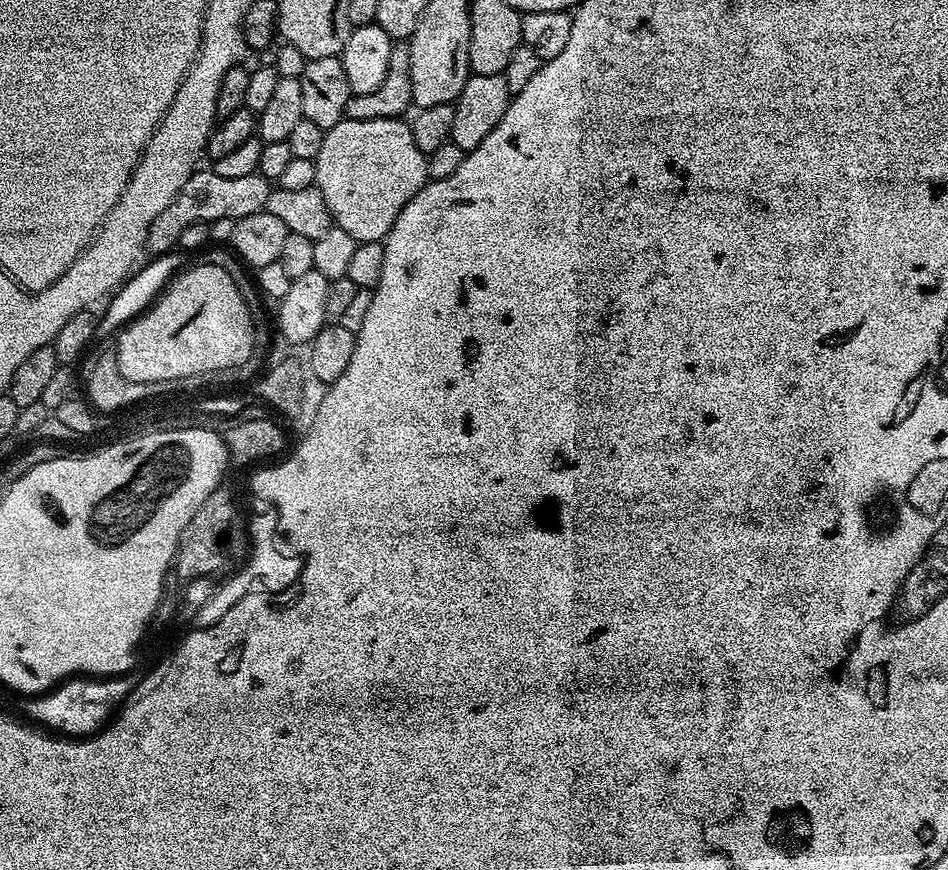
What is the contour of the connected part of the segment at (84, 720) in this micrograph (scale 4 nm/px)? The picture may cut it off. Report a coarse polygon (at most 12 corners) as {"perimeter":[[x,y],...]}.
{"perimeter":[[77,670],[25,699],[29,721],[68,738],[95,733],[144,675]]}

